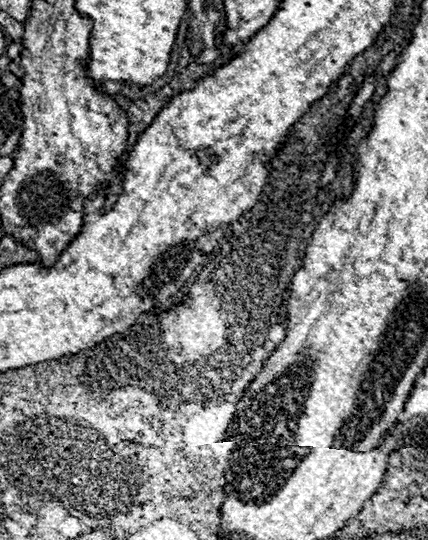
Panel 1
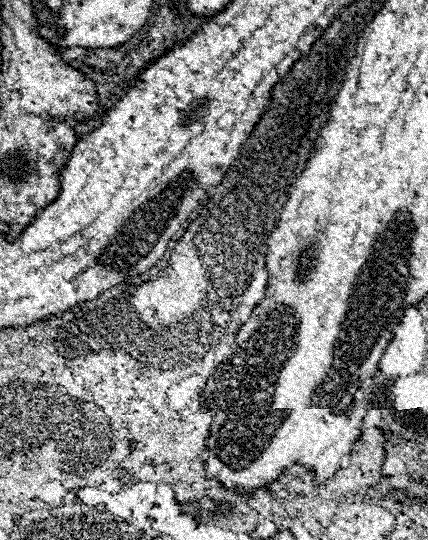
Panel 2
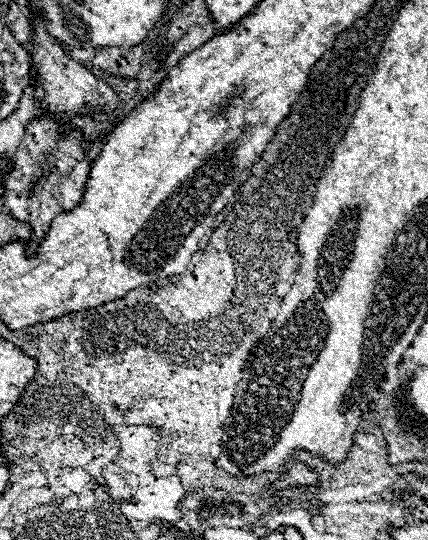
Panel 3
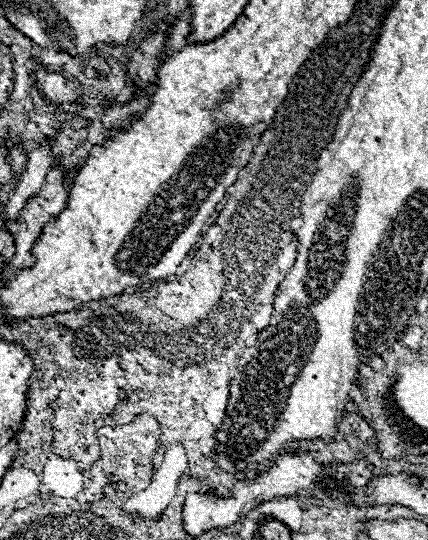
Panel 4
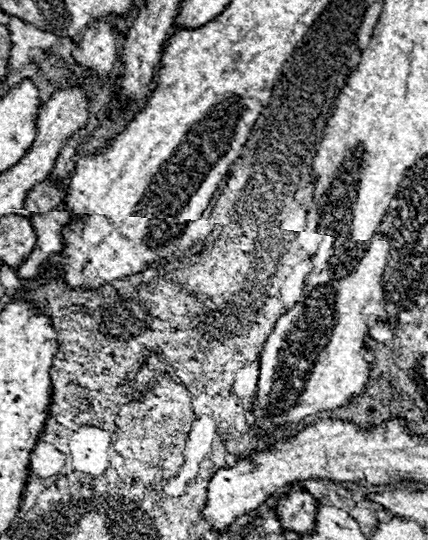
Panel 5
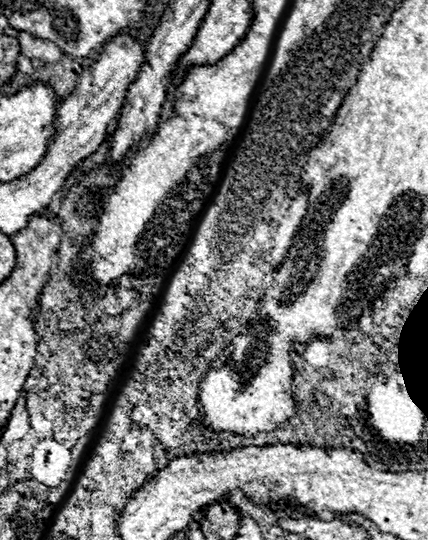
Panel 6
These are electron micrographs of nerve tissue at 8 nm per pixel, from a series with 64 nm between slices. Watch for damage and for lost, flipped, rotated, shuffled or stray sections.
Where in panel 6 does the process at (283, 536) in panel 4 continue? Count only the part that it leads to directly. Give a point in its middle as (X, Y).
(222, 522)

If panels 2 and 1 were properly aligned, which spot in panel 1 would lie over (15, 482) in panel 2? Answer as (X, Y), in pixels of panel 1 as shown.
(36, 516)

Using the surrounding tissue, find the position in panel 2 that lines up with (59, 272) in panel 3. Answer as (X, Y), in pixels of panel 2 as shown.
(32, 273)

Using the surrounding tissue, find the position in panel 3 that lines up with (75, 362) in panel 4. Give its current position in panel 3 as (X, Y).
(86, 357)

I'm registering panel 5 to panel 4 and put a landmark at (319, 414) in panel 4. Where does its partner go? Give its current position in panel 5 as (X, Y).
(345, 390)

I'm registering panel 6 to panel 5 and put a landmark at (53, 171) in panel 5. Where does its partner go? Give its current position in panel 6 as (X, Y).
(57, 189)

